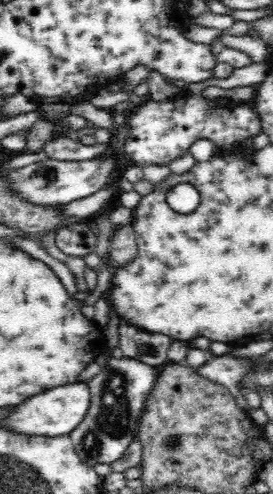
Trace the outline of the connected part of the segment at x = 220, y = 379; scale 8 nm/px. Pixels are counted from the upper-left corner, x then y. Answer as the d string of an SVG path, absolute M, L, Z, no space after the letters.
M228 355L212 356L206 364L193 368L196 374L213 381L215 384L226 386L230 393L240 399L237 382L250 370L250 364L247 359L234 358Z

